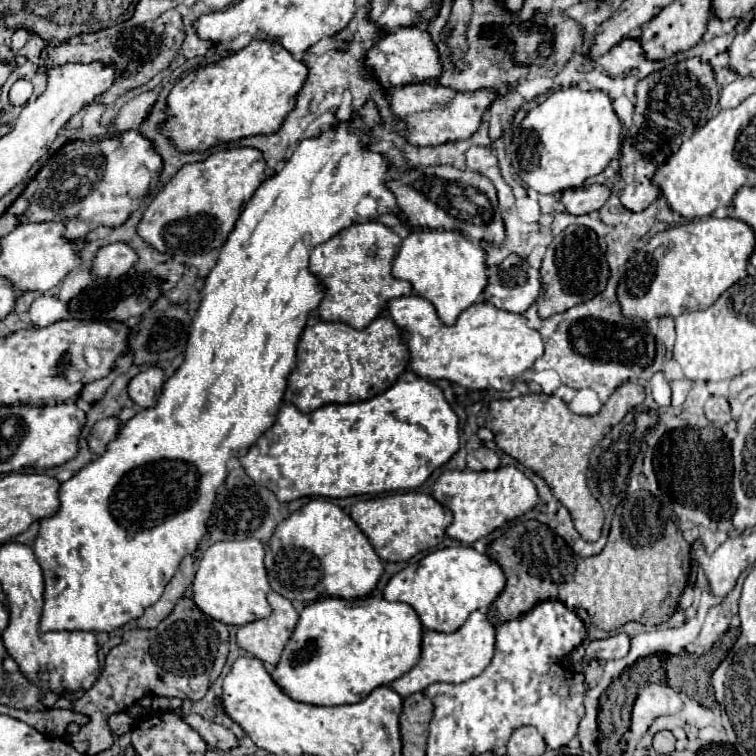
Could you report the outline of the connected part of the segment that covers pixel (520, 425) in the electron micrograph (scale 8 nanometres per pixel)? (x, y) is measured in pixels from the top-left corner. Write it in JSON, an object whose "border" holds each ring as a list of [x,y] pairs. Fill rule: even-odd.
{"border":[[[625,382],[611,394],[599,414],[579,416],[573,414],[569,406],[553,394],[523,394],[509,400],[493,400],[489,404],[489,414],[483,426],[487,426],[495,434],[495,442],[503,452],[517,458],[523,466],[537,472],[549,484],[553,496],[559,498],[561,504],[569,510],[577,532],[585,540],[595,542],[601,534],[605,514],[601,504],[593,498],[593,494],[589,494],[587,488],[585,472],[589,466],[589,454],[593,446],[601,442],[601,438],[605,438],[605,434],[643,400],[645,388],[637,382]]]}

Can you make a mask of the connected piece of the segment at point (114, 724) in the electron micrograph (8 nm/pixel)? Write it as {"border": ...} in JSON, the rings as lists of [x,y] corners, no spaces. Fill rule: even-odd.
{"border":[[[117,712],[117,714],[111,714],[109,718],[107,718],[107,722],[109,722],[109,726],[111,726],[111,730],[117,734],[117,736],[121,736],[123,732],[127,732],[129,728],[131,728],[131,718],[125,714],[125,712]]]}

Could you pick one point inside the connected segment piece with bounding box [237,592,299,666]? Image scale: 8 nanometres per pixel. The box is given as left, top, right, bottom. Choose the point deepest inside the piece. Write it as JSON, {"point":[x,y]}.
{"point":[265,639]}

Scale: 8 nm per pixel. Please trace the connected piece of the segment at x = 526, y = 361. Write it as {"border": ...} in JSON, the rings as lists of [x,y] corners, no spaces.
{"border":[[[403,296],[403,298],[395,298],[387,304],[387,312],[389,316],[395,320],[395,324],[401,328],[403,340],[407,340],[407,348],[409,348],[409,368],[429,380],[449,380],[449,382],[457,382],[465,388],[471,390],[485,390],[485,388],[495,388],[495,390],[511,390],[515,380],[519,376],[523,376],[537,358],[543,356],[543,340],[539,336],[539,332],[535,328],[529,328],[527,318],[523,314],[513,314],[495,306],[489,306],[489,302],[477,302],[473,306],[469,306],[467,310],[463,310],[457,318],[457,322],[453,326],[445,326],[439,316],[435,306],[425,300],[423,296]]]}

